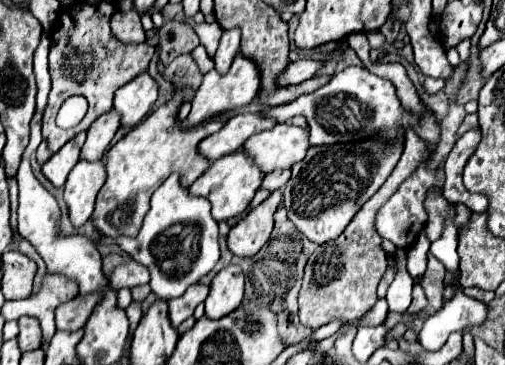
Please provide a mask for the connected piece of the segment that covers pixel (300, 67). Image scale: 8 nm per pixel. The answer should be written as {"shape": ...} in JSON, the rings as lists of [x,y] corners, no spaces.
{"shape":[[[297,60],[297,62],[289,62],[287,68],[283,70],[283,74],[279,74],[277,78],[277,88],[283,86],[293,86],[299,84],[303,80],[309,80],[315,76],[315,72],[321,68],[319,62],[315,60]]]}

